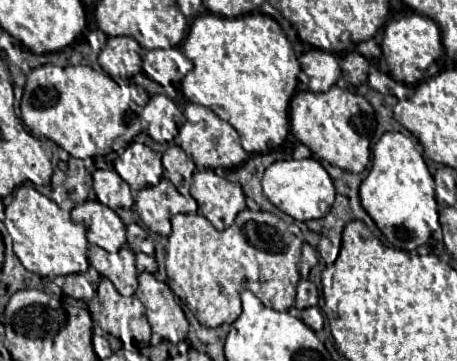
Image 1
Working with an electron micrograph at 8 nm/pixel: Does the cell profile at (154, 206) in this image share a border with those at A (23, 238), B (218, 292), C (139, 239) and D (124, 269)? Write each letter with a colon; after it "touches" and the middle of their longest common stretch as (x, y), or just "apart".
A: apart
B: touches (174, 215)
C: touches (146, 227)
D: apart

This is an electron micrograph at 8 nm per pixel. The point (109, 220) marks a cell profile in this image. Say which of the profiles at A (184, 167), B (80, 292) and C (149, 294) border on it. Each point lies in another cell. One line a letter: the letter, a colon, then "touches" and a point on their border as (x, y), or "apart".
A: apart
B: apart
C: apart

